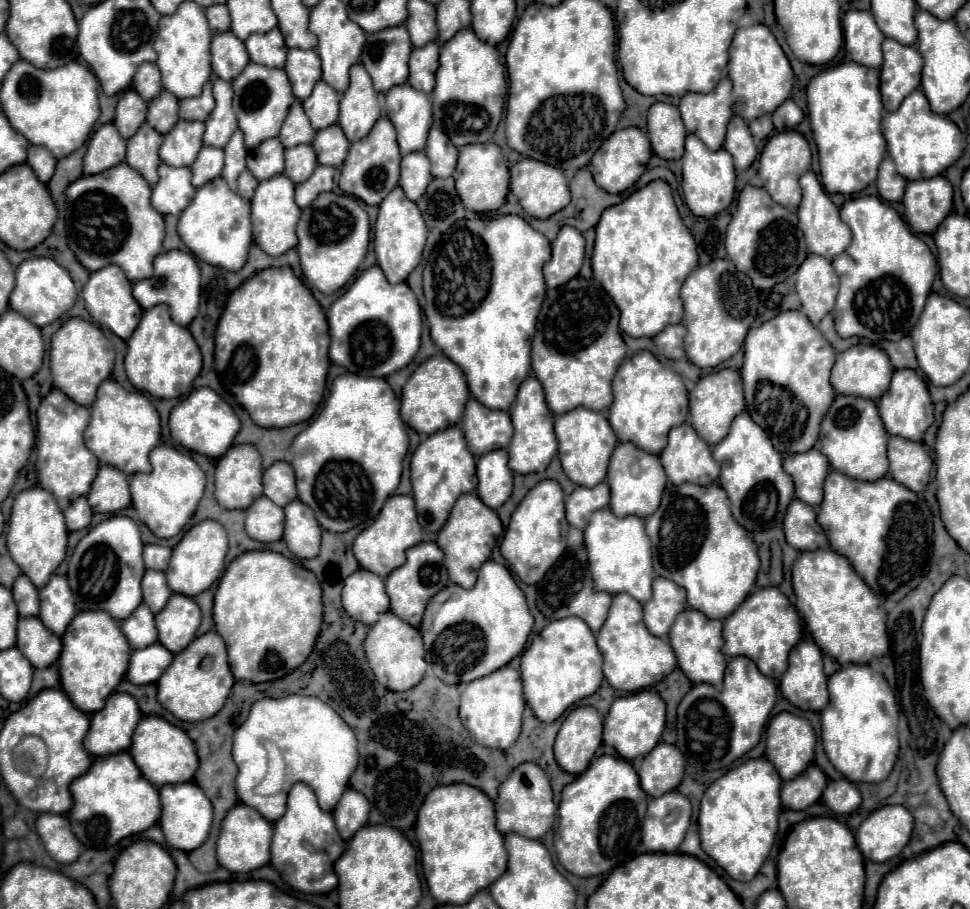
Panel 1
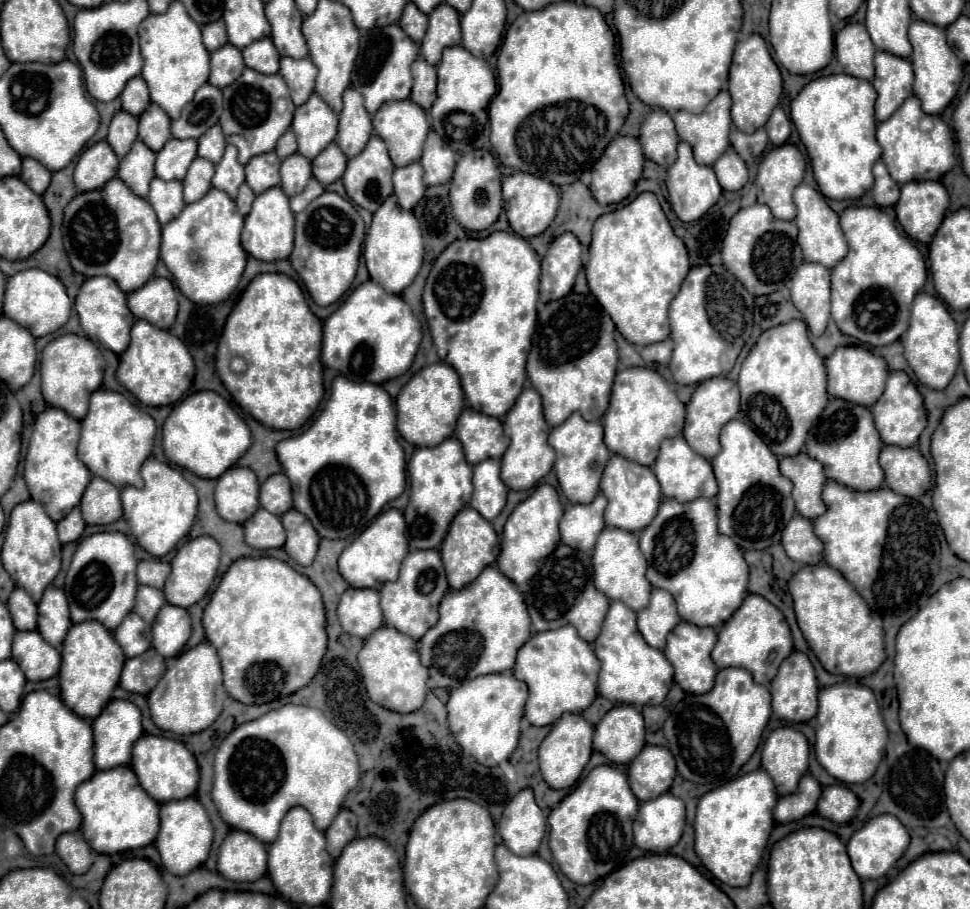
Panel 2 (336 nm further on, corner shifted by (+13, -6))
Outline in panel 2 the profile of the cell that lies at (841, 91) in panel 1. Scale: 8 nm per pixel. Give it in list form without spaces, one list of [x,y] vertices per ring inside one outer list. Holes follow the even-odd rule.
[[[833,74],[809,82],[791,102],[791,120],[807,148],[819,190],[827,198],[857,200],[873,188],[873,164],[881,158],[881,146],[875,140],[875,104],[877,92],[871,82]]]

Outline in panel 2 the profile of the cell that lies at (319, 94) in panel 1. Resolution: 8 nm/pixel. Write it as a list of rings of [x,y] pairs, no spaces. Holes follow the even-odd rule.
[[[311,94],[311,98],[295,110],[291,124],[297,136],[299,154],[313,160],[319,150],[325,150],[325,146],[335,140],[337,124],[337,114],[317,94]]]

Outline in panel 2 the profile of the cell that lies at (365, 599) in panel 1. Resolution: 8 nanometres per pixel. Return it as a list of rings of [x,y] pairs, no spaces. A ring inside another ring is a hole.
[[[361,588],[345,590],[337,606],[337,616],[347,634],[367,638],[369,634],[373,634],[377,628],[383,626],[379,592]]]

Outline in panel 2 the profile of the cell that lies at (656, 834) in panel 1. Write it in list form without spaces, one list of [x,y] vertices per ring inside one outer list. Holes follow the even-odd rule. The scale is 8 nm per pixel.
[[[661,794],[641,804],[635,818],[635,844],[645,852],[667,852],[681,838],[685,826],[685,804],[673,794]]]

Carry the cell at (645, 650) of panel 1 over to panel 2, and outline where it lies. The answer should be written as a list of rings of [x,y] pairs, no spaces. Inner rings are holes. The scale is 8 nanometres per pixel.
[[[611,602],[601,634],[593,642],[593,650],[601,660],[597,688],[603,698],[613,700],[617,704],[631,704],[637,708],[645,704],[657,706],[665,700],[673,684],[671,662],[667,662],[661,650],[647,646],[647,642],[637,630],[637,616],[629,606],[625,606],[623,602]]]

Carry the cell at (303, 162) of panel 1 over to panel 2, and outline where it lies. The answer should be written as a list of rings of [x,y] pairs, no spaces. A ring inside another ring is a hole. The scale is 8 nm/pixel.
[[[293,154],[281,162],[281,188],[287,196],[299,194],[311,178],[311,160],[301,154]]]

